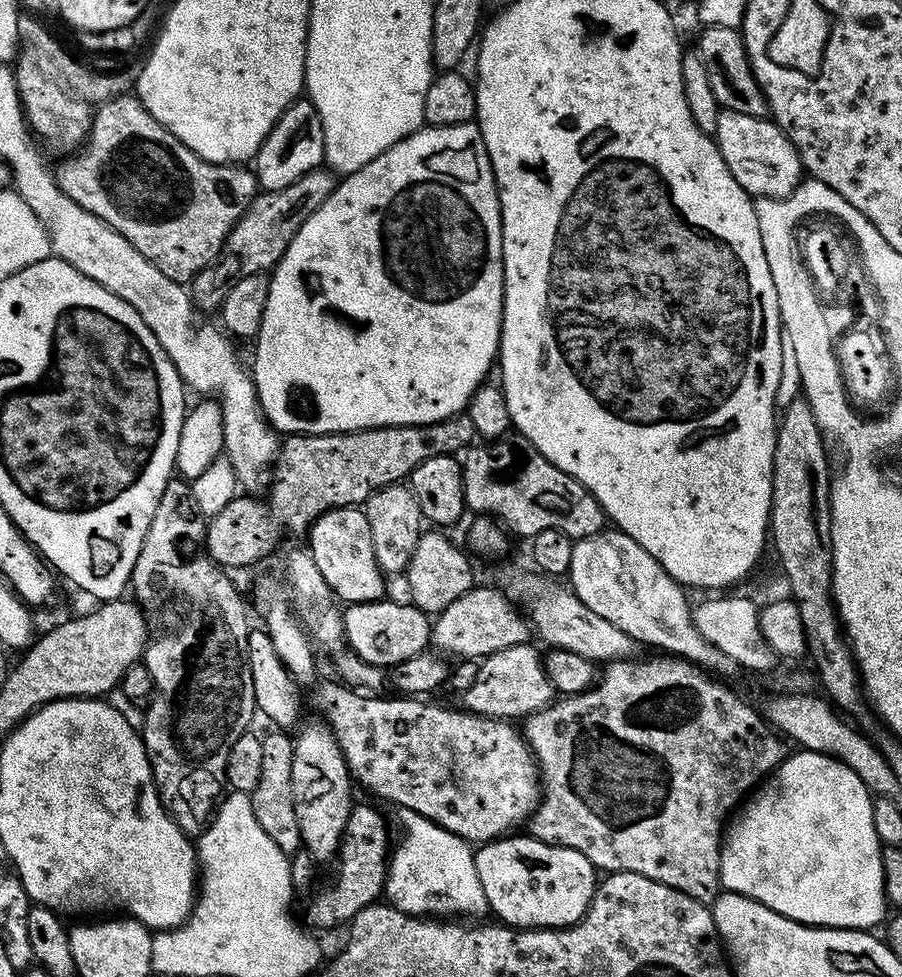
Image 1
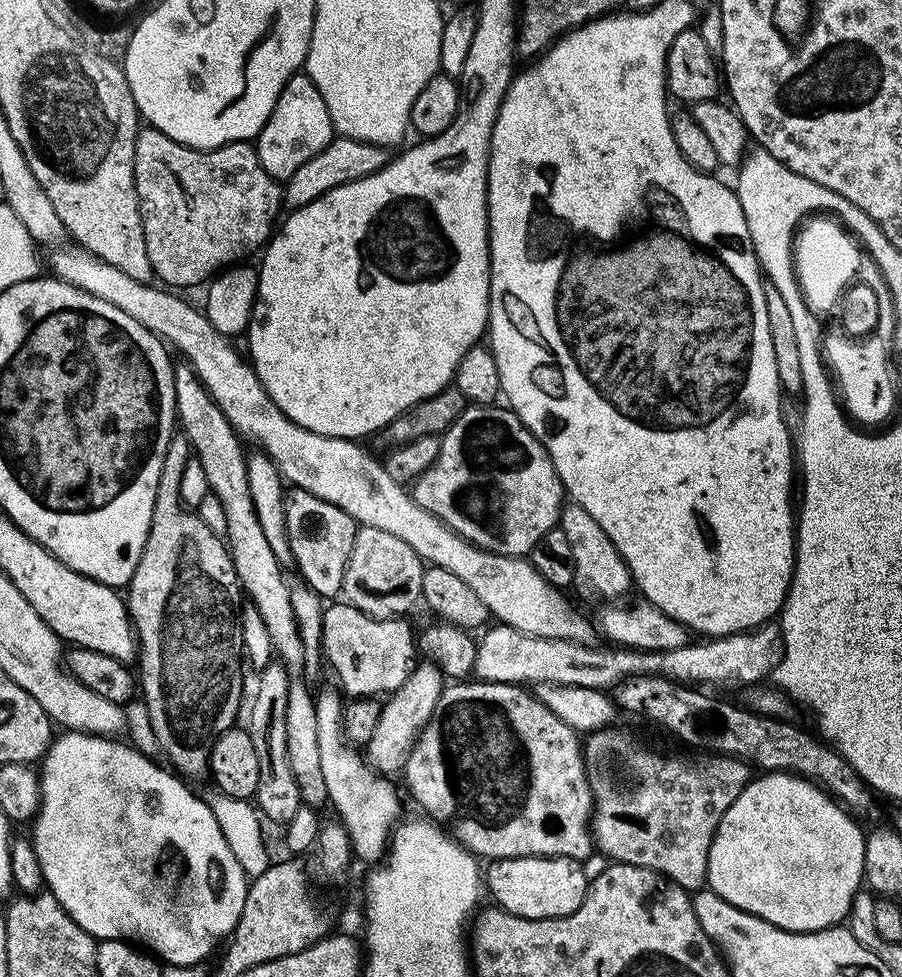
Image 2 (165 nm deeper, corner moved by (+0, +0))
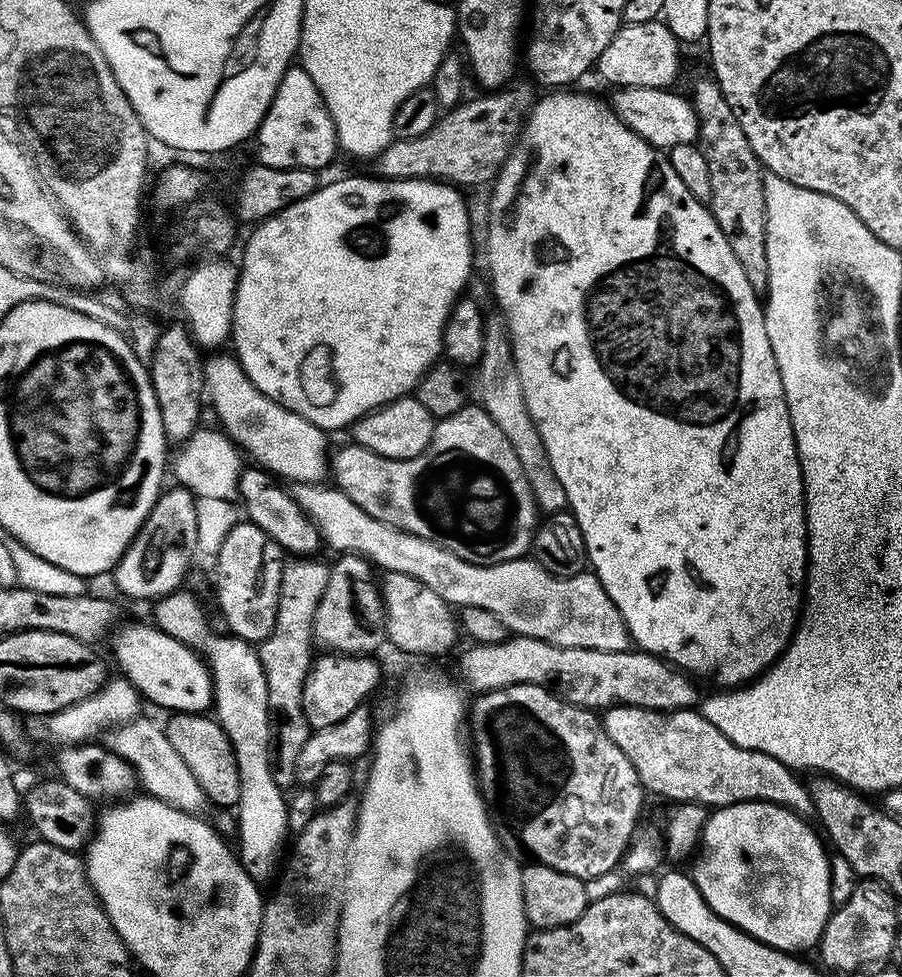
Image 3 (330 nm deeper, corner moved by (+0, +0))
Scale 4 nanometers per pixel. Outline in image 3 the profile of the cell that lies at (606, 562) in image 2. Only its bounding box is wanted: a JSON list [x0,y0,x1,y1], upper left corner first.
[475,312,568,513]

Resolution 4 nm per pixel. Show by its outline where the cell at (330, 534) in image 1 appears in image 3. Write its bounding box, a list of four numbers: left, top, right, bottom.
[238,466,322,558]

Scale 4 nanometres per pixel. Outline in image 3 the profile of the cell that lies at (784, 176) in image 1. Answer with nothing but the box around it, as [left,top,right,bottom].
[610,87,700,150]

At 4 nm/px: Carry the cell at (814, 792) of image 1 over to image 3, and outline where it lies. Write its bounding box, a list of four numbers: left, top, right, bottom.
[690,800,834,954]

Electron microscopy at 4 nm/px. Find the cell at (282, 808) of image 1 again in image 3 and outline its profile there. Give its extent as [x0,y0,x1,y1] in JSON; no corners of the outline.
[258,558,329,789]

